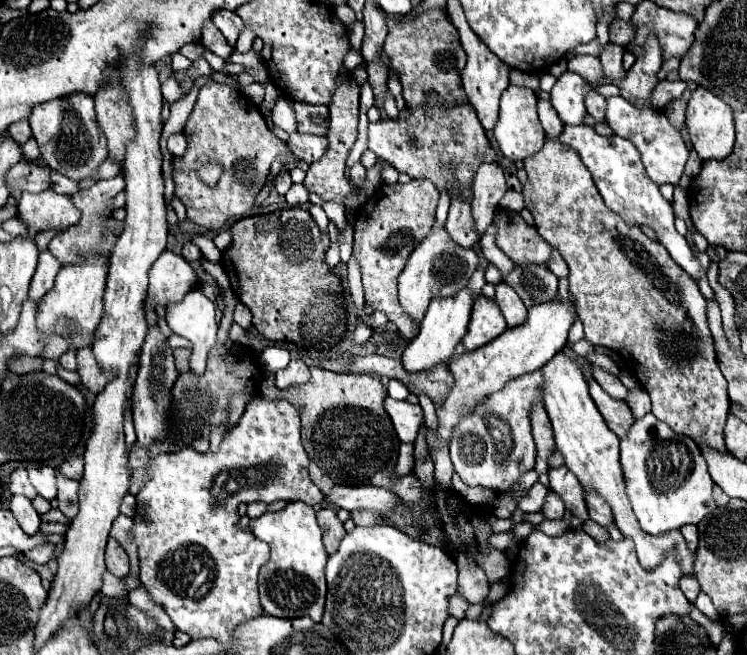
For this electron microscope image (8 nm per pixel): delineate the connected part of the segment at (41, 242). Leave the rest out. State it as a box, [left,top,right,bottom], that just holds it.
[35,230,62,253]

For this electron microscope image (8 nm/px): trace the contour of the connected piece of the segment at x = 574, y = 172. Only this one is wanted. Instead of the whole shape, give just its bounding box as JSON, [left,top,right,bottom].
[522,137,730,453]

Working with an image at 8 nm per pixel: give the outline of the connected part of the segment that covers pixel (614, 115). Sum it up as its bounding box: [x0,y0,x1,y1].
[606,97,690,185]

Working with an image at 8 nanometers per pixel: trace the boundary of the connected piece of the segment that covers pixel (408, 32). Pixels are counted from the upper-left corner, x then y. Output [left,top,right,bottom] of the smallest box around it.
[384,9,468,109]

